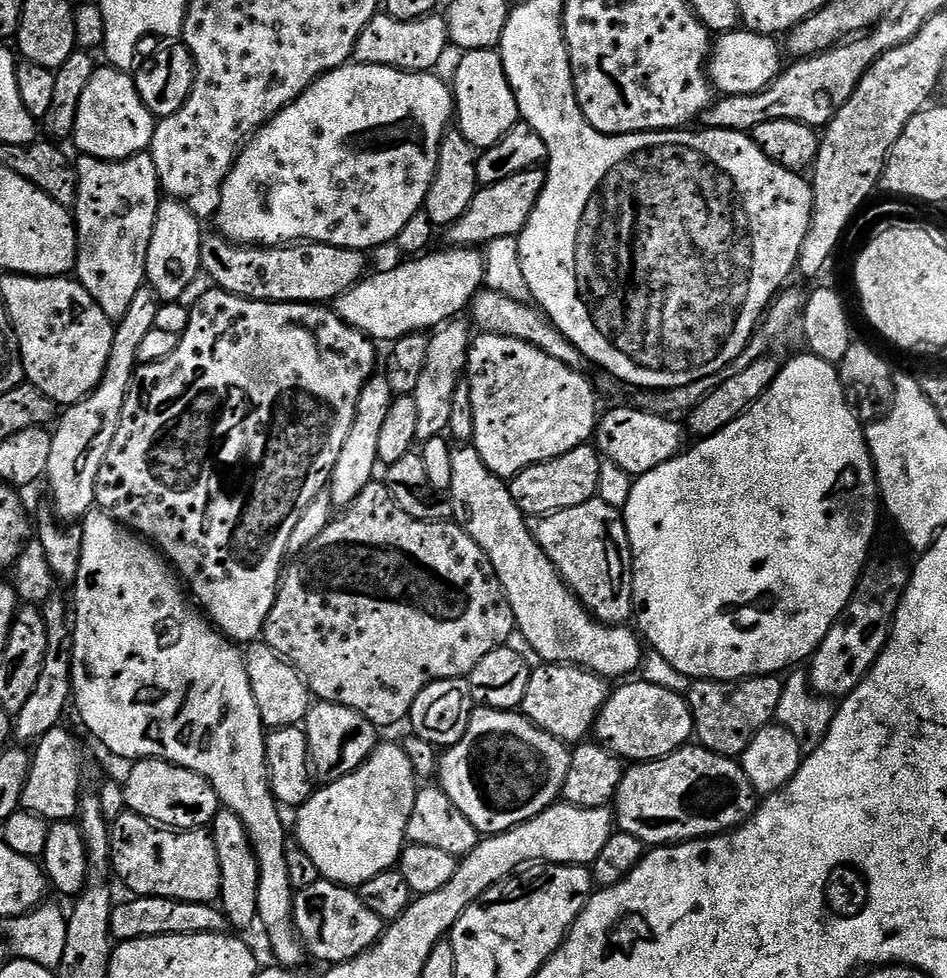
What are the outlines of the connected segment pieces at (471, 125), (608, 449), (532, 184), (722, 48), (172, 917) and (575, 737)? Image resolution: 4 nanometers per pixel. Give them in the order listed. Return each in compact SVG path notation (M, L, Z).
M483 48L465 52L459 58L461 60L456 68L456 84L454 80L454 106L458 130L478 150L483 150L497 144L511 128L516 127L521 119L520 107L506 78L499 51Z
M612 408L599 417L594 433L594 444L604 460L622 466L629 476L645 476L650 470L670 462L685 447L685 429L675 424L675 419L651 410L640 408Z
M535 167L522 174L514 174L514 178L506 178L506 182L483 185L470 204L470 210L446 230L447 243L461 248L476 248L498 238L519 237L542 194L545 179L545 173Z
M733 30L731 32L721 32L715 37L710 48L708 57L708 79L717 93L725 96L745 96L746 94L756 94L770 86L780 76L782 63L780 64L780 48L777 41L771 36L763 36L760 32L750 32L747 30Z
M136 896L112 909L110 930L113 941L137 940L147 936L185 936L199 932L227 933L230 925L223 911L215 903L182 902L161 896Z
M540 664L532 668L526 698L522 698L519 711L535 728L549 732L556 740L580 742L593 731L596 719L609 698L605 677L578 668L575 664Z

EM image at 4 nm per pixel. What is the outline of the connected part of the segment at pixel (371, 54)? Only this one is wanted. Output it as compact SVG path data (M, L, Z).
M387 14L370 18L366 30L356 43L357 64L400 68L404 72L432 72L440 64L444 51L449 51L448 22L443 15L433 14L417 20L399 20Z

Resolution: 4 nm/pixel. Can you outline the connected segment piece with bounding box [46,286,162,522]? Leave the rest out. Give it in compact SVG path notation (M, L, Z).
M147 286L134 294L130 310L126 310L124 317L115 325L116 333L103 382L84 400L65 407L55 425L46 484L52 487L52 500L56 503L54 512L61 521L76 522L93 511L98 470L102 470L110 442L114 442L114 434L118 434L128 389L132 386L132 377L136 375L138 367L138 346L145 340L146 334L155 328L161 303L156 291Z

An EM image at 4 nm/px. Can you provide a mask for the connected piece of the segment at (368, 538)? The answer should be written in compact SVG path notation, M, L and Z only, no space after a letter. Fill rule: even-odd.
M384 482L368 484L366 490L358 494L356 501L348 505L346 514L337 515L326 526L326 530L322 530L322 534L318 534L318 538L314 538L314 542L310 542L310 546L306 546L306 550L293 560L296 561L293 564L291 561L283 573L274 610L270 610L264 627L263 643L270 645L279 656L299 670L300 677L308 683L308 690L317 701L350 706L350 710L358 710L358 714L372 721L380 730L391 724L400 724L403 720L405 723L412 715L412 707L418 694L422 694L422 690L426 690L426 686L430 686L435 680L459 680L471 676L474 666L478 666L478 662L482 662L482 658L486 658L490 650L505 647L511 632L517 629L504 587L500 585L496 571L482 546L478 546L474 538L470 538L463 526L452 520L419 520L406 514L406 510L398 506L392 491Z

